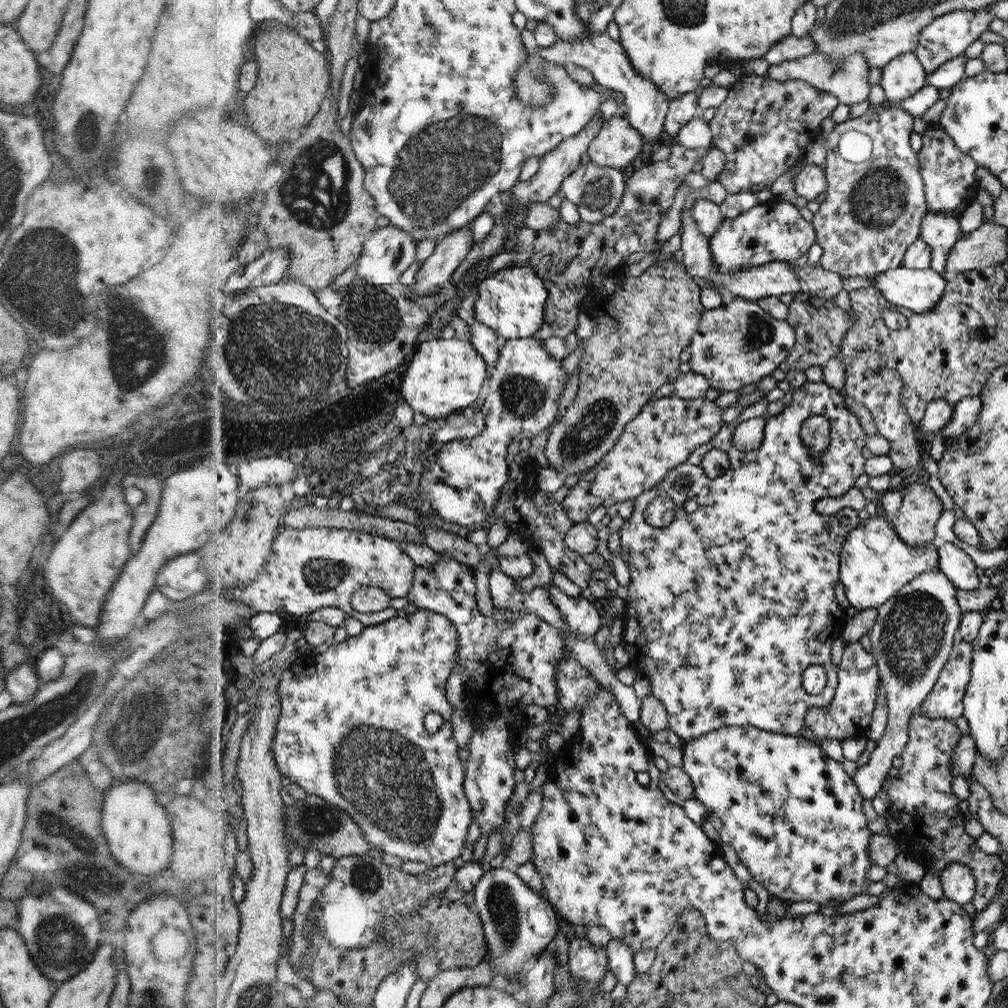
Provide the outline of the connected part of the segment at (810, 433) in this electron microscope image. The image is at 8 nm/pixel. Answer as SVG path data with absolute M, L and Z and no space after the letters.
M810 415L802 426L804 445L810 449L812 463L820 462L822 453L831 444L831 424L824 415Z

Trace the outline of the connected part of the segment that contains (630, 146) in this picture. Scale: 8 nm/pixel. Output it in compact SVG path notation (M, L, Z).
M613 116L602 124L598 134L590 142L590 161L602 167L621 169L631 165L640 154L644 143L643 133L633 126L627 116Z

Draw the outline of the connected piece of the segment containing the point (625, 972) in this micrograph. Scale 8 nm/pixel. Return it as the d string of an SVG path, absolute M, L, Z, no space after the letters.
M612 938L606 944L606 948L609 970L612 971L617 982L622 982L626 986L632 984L637 972L636 967L634 967L633 951L630 950L630 946L624 944L622 940Z

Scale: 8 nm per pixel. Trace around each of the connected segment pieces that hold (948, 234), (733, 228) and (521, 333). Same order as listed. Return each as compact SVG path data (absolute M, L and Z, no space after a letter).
M927 212L920 223L922 238L931 246L931 270L948 282L947 259L957 241L960 220L946 212Z
M777 199L757 204L736 218L724 218L712 238L707 238L715 266L719 266L723 274L731 275L775 261L802 262L802 254L806 255L816 239L815 226L798 214L798 208Z
M510 268L510 270L498 270L490 278L478 284L478 299L474 304L474 318L487 328L494 330L502 341L511 339L534 338L535 333L546 323L546 303L549 298L546 286L542 280L534 274L532 268Z

